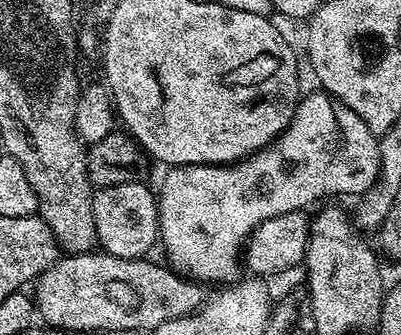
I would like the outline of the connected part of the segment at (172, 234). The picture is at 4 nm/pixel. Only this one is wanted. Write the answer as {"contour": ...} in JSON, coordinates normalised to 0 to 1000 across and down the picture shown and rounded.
{"contour":[[[791,275],[793,281],[773,281],[763,296],[746,301],[733,322],[733,355],[723,361],[723,373],[691,403],[676,421],[673,433],[653,439],[651,448],[633,451],[631,460],[581,487],[581,490],[496,490],[489,496],[439,496],[421,510],[424,519],[404,543],[404,579],[392,582],[394,597],[394,684],[399,690],[401,743],[414,743],[411,779],[424,803],[436,806],[444,818],[461,824],[474,836],[491,836],[496,845],[544,842],[534,848],[564,848],[586,827],[594,794],[599,806],[599,761],[606,755],[608,737],[626,699],[651,663],[658,663],[678,645],[698,645],[708,633],[728,633],[731,627],[763,627],[773,621],[791,591],[803,591],[810,579],[883,579],[880,585],[900,585],[913,567],[923,567],[933,555],[933,540],[943,531],[948,513],[948,442],[943,439],[945,415],[918,382],[918,370],[908,370],[908,358],[898,358],[898,346],[888,346],[888,334],[878,334],[878,322],[868,322],[855,304],[843,301],[825,281],[810,275]]]}

